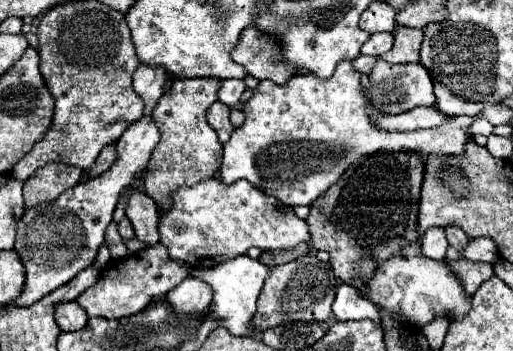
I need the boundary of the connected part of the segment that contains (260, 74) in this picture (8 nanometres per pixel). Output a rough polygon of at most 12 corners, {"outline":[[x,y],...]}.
{"outline":[[249,26],[233,60],[257,80],[287,84],[279,38]]}

